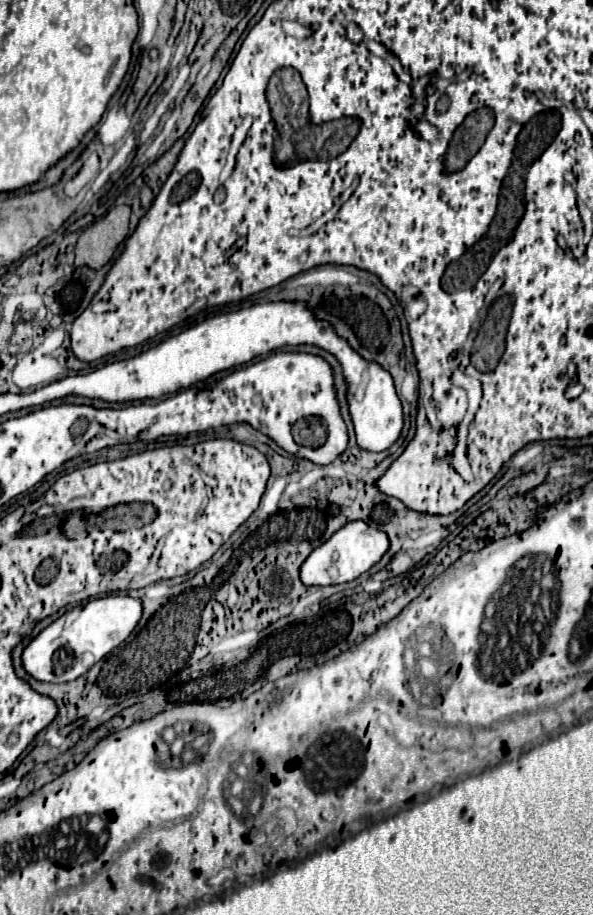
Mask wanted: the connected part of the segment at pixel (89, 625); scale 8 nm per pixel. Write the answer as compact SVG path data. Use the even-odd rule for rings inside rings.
M109 594L103 598L91 598L59 616L25 646L21 654L23 668L29 676L41 682L75 680L129 638L141 618L141 610L141 604L131 596Z

